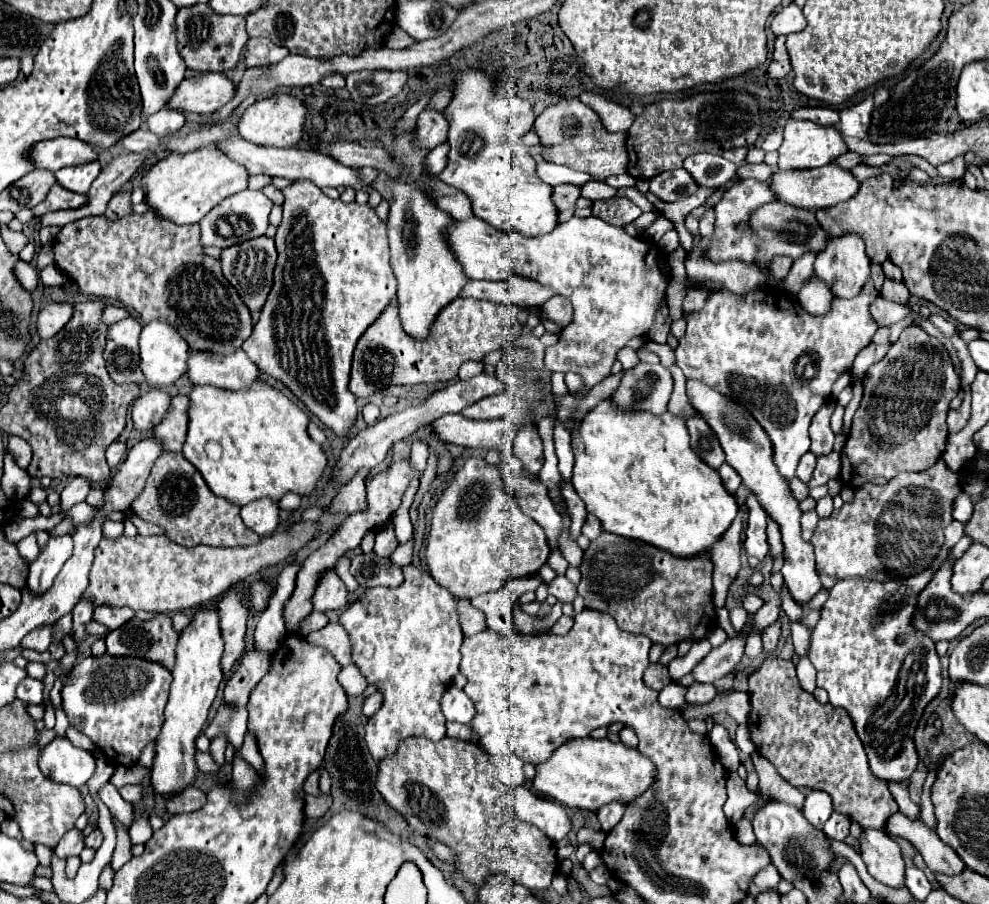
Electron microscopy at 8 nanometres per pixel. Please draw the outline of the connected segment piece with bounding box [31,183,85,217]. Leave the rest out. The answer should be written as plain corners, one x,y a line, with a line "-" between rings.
53,185
49,195
45,197
45,201
41,201
37,207
33,207
31,211
35,213
35,217
41,217
43,213
49,213
49,211
57,211
57,209
75,209
75,207
81,207
85,203
85,197
83,195
77,195
77,193
67,193
65,189
61,189
61,185

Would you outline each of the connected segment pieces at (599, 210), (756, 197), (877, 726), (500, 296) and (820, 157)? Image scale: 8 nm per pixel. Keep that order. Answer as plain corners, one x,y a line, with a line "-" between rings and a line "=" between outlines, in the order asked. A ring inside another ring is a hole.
611,197
605,201
593,201
593,215
603,217
611,225
625,227
641,215
641,209
625,197
=
741,179
739,185
733,185
714,207
715,233
711,237
702,238
699,241
698,245
703,259
713,261
713,263
721,263
721,261
729,261
729,259
743,259
747,263
753,263
755,255
757,255
757,235
749,227
749,215
757,207
761,207
769,201
775,201
775,193
769,189
767,181
=
953,521
945,529
943,551
923,573
883,583
867,579
839,581
829,591
819,623
811,631
807,657
817,669
817,687
829,693
831,705
847,709
865,745
869,767
883,781
901,783
917,767
913,733
925,705
941,689
941,663
931,639
909,635
909,619
919,591
929,583
933,571
947,557
947,551
963,537
963,529
965,525
961,521
-
905,633
909,637
899,643
897,637
=
509,277
497,283
471,281
465,285
461,295
505,303
505,305
515,305
515,307
535,307
535,305
545,303
549,297
553,297
553,291
527,277
=
789,119
785,125
785,139
779,147
779,169
811,169
823,167
831,159
847,153
841,131
835,125
819,125
805,119

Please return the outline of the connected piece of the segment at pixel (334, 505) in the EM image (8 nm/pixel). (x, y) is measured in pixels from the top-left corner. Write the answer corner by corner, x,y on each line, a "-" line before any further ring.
361,469
345,487
341,487
341,491
337,493
337,497
331,501
331,505
327,505
325,510
327,513
353,513
359,509
365,509
365,485
363,479
367,477
369,469

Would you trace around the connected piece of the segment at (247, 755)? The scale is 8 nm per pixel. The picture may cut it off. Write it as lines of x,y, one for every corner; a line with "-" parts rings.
251,733
245,735
245,743
243,747
237,751
237,757
241,757
243,761
247,761
255,771
263,771
263,761
261,761
261,755
259,755
259,749
257,749
257,743
255,743
255,737

